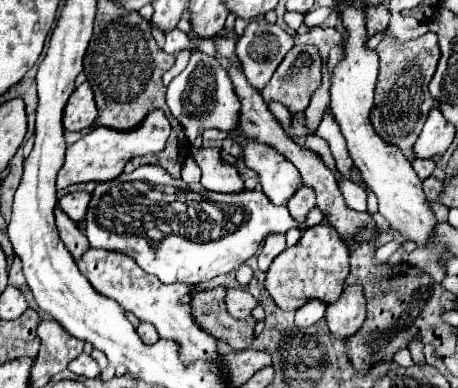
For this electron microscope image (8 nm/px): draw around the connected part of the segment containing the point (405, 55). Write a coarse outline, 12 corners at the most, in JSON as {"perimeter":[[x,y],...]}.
{"perimeter":[[437,34],[383,38],[371,124],[411,152],[441,58]]}

